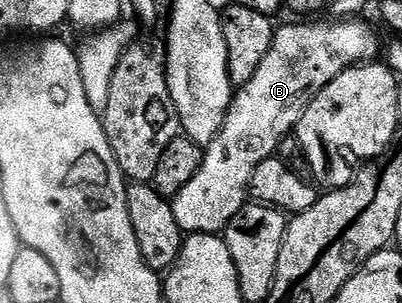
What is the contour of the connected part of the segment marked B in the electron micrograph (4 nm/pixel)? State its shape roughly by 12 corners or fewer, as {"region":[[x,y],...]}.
{"region":[[365,20],[276,27],[171,199],[220,235],[335,76],[379,54]]}

